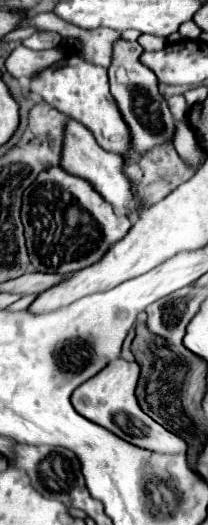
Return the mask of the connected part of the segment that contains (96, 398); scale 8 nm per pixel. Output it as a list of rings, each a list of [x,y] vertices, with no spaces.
[[[116,359],[110,365],[106,365],[96,377],[88,379],[84,385],[80,385],[72,393],[72,405],[88,421],[116,433],[120,439],[124,439],[136,447],[142,447],[142,449],[148,449],[154,453],[186,453],[188,447],[178,435],[166,431],[160,423],[150,419],[140,409],[136,395],[134,395],[138,375],[140,375],[140,367],[136,361]]]

